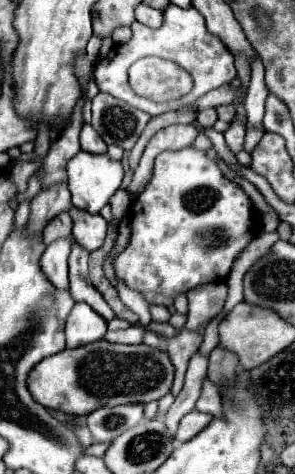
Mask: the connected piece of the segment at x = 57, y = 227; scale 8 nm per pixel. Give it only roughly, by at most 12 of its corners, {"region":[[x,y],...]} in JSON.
{"region":[[68,212],[58,214],[44,228],[44,244],[70,236],[72,218]]}

